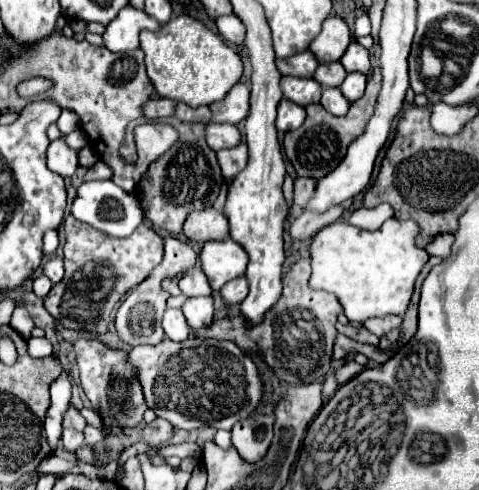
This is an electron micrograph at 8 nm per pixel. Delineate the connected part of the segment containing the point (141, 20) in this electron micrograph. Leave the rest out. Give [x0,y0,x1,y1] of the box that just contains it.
[103,6,161,52]

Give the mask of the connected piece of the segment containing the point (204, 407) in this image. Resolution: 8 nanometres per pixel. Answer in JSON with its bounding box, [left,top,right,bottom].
[129,336,263,430]

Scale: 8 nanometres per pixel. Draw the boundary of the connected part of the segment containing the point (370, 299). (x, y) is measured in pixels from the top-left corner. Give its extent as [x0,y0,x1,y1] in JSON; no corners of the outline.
[309,218,429,324]

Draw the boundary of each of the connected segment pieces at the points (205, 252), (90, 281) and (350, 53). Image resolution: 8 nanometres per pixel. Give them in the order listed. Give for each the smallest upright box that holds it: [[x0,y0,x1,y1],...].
[[201,238,247,290],[45,218,163,332],[339,42,371,74]]

